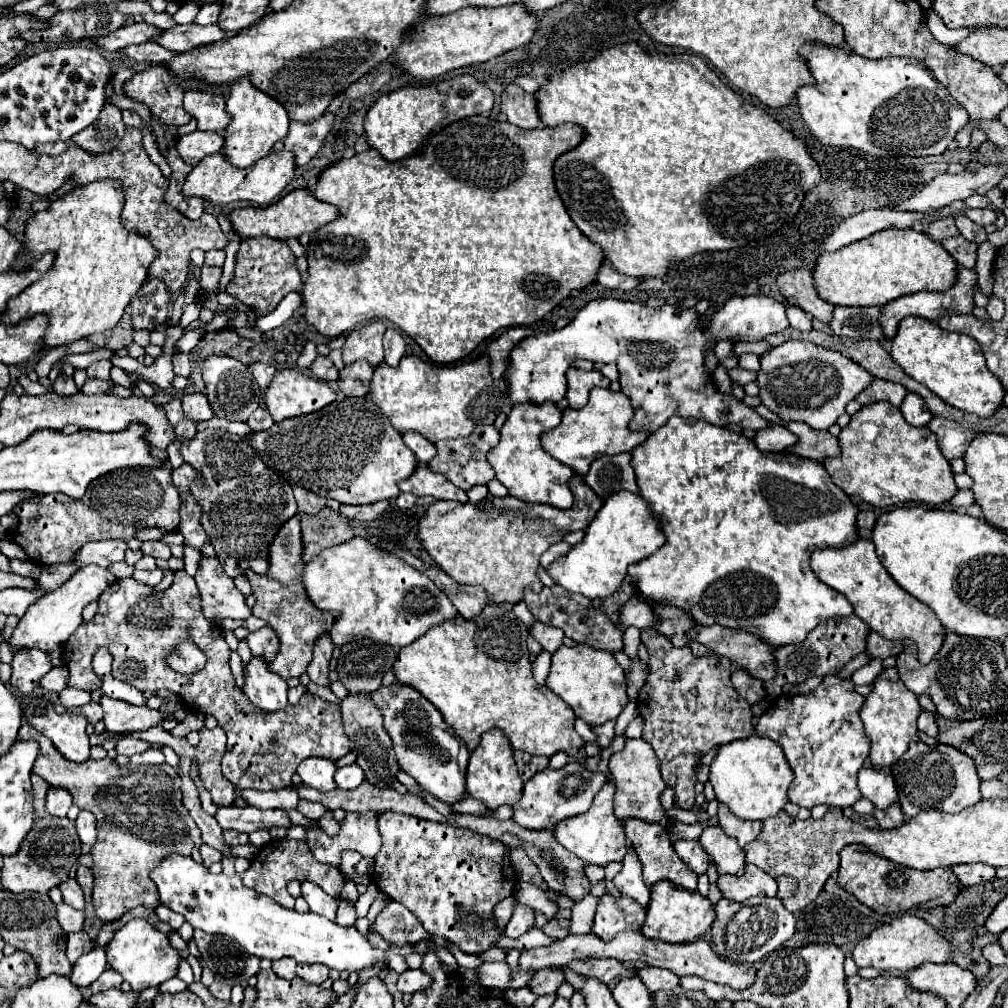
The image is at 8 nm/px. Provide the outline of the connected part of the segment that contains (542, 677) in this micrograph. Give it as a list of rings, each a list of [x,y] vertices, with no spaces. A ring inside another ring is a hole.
[[[542,651],[536,661],[534,661],[534,679],[540,683],[540,685],[546,685],[546,677],[550,673],[550,657],[546,651]]]

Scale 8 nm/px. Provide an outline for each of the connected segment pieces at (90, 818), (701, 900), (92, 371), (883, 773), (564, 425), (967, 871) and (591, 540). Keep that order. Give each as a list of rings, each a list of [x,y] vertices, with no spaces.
[[[80,811],[80,815],[76,817],[76,831],[82,843],[86,845],[94,845],[96,843],[96,817],[88,811]]]
[[[658,881],[656,885],[652,885],[652,899],[648,905],[646,921],[642,925],[642,933],[648,939],[660,939],[666,943],[688,943],[702,937],[714,923],[714,917],[714,905],[698,891],[680,889],[670,881]]]
[[[94,361],[94,363],[88,365],[86,373],[88,373],[88,377],[108,379],[110,377],[110,369],[112,369],[112,363],[110,361]]]
[[[864,765],[858,773],[858,787],[862,797],[870,799],[876,809],[886,809],[894,801],[898,801],[896,783],[890,769],[872,769],[872,765]]]
[[[594,387],[590,391],[590,401],[584,409],[566,409],[562,423],[542,435],[542,447],[560,463],[572,467],[578,475],[586,475],[590,463],[600,455],[618,455],[622,451],[632,451],[650,433],[644,431],[630,431],[628,423],[634,417],[634,409],[630,405],[630,399],[612,389]]]
[[[970,863],[970,865],[954,865],[952,871],[960,879],[962,885],[976,885],[982,881],[990,881],[996,877],[996,869],[984,863]]]
[[[618,491],[604,501],[594,521],[588,525],[584,541],[574,545],[568,555],[556,559],[546,573],[556,585],[570,593],[580,593],[588,599],[606,599],[620,587],[628,565],[656,553],[664,541],[666,537],[648,503],[640,495]]]

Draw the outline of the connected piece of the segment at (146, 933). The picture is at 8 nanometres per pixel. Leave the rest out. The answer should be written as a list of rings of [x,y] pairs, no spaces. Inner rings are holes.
[[[132,919],[120,931],[116,931],[114,939],[106,945],[106,957],[108,965],[132,985],[132,991],[158,987],[162,981],[176,977],[180,965],[180,953],[170,945],[168,935],[160,933],[144,919]]]

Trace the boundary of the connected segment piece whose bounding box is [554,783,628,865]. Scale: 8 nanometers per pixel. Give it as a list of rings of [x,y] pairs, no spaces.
[[[606,783],[600,793],[594,797],[592,807],[576,817],[568,817],[564,821],[560,821],[554,829],[556,839],[572,853],[576,853],[580,859],[584,859],[584,863],[592,863],[592,865],[606,865],[610,861],[622,861],[624,855],[628,853],[628,839],[624,833],[622,823],[616,819],[614,809],[612,809],[612,799],[614,799],[614,791],[616,787],[612,783]]]

